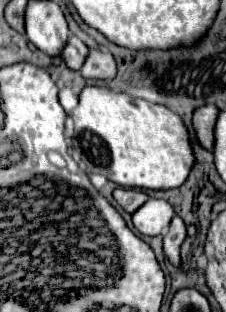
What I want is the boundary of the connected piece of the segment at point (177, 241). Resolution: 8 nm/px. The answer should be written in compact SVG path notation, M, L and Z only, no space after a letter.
M174 217L166 235L164 235L164 253L168 257L170 263L174 265L180 265L182 259L180 259L180 245L182 241L186 239L186 225L180 217Z

